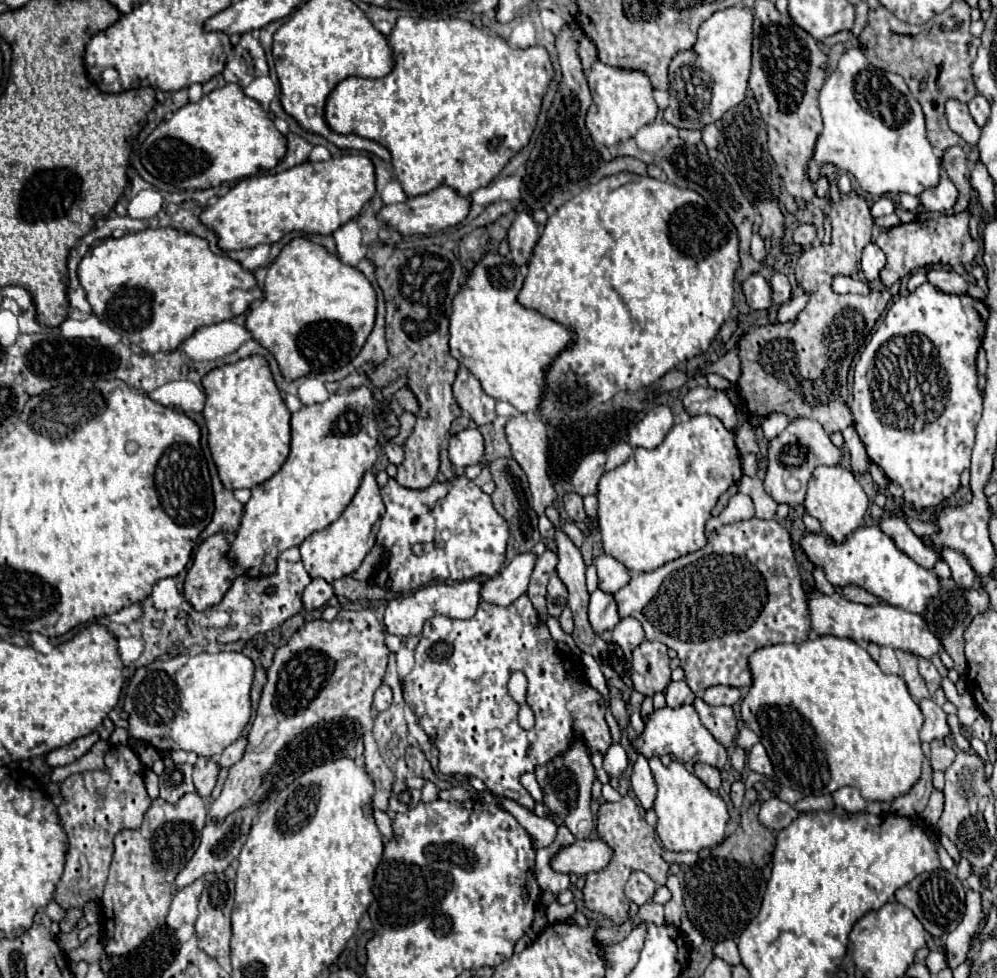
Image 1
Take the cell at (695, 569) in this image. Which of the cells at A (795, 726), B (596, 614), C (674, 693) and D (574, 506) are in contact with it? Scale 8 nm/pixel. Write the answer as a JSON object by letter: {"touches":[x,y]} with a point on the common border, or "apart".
{"A":{"touches":[764,647]},"B":{"touches":[616,605]},"C":{"touches":[690,687]},"D":"apart"}

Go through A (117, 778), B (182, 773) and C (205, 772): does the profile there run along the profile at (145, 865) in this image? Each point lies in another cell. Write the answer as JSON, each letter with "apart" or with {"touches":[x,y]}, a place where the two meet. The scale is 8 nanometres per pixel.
{"A":{"touches":[113,847]},"B":{"touches":[178,800]},"C":{"touches":[200,796]}}

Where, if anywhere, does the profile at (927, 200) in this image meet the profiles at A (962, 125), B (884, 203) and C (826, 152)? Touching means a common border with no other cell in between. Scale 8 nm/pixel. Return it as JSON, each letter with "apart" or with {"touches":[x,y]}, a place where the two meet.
{"A":"apart","B":"apart","C":{"touches":[932,187]}}

